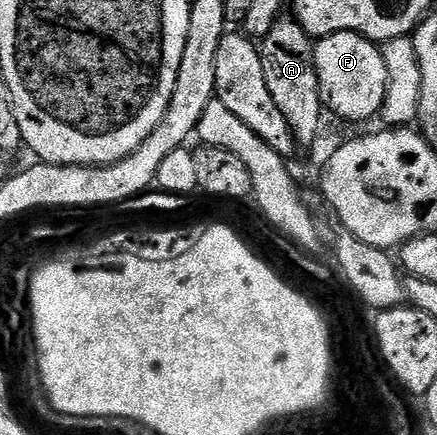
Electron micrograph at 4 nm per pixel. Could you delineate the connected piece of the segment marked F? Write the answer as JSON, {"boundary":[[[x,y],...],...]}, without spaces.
{"boundary":[[[342,31],[319,38],[314,45],[320,99],[325,110],[344,121],[368,121],[384,106],[388,76],[381,46],[362,35]]]}

